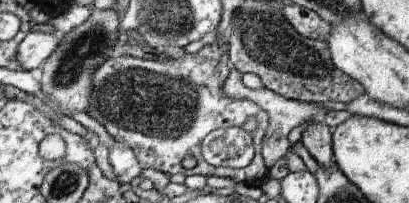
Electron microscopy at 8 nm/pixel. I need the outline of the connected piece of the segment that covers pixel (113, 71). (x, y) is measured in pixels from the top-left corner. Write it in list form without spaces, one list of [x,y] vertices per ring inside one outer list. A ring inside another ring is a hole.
[[[216,34],[210,36],[206,44],[197,52],[197,54],[183,54],[178,59],[169,61],[159,61],[158,59],[140,59],[137,57],[130,57],[123,55],[117,58],[107,57],[102,65],[94,70],[92,74],[91,84],[92,91],[88,96],[88,107],[86,113],[92,116],[100,126],[117,141],[127,143],[134,155],[139,161],[142,170],[146,168],[154,168],[161,172],[169,172],[171,175],[181,172],[185,176],[192,174],[203,174],[206,177],[221,174],[229,174],[233,176],[233,180],[245,184],[259,184],[268,178],[268,168],[264,163],[262,157],[262,138],[265,129],[268,125],[267,113],[255,103],[251,101],[240,101],[229,98],[222,92],[222,86],[225,85],[226,78],[229,74],[227,68],[228,62],[228,45],[222,45]],[[181,58],[203,58],[203,60],[195,60],[195,68],[201,68],[205,72],[205,76],[201,76],[199,80],[195,78],[195,82],[189,82],[187,76],[181,74]],[[249,118],[256,118],[258,120],[258,127],[252,132],[252,139],[254,144],[254,159],[243,169],[222,170],[220,167],[214,167],[202,157],[200,148],[201,141],[213,131],[219,129],[228,129],[231,127],[241,128]],[[185,155],[195,156],[198,160],[198,165],[195,168],[184,168],[181,165]]]

